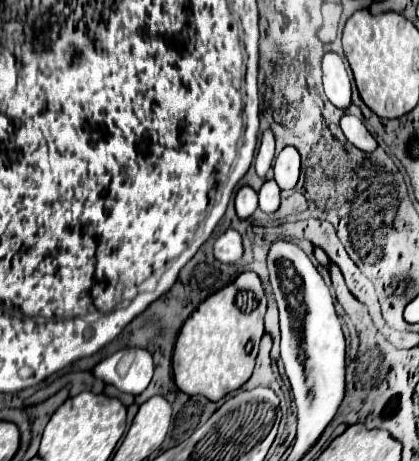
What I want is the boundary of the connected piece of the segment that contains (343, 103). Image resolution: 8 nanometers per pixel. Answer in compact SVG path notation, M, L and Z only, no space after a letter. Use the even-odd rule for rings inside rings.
M334 52L324 54L322 72L324 72L324 92L328 100L336 108L346 110L352 104L352 84L342 58Z

